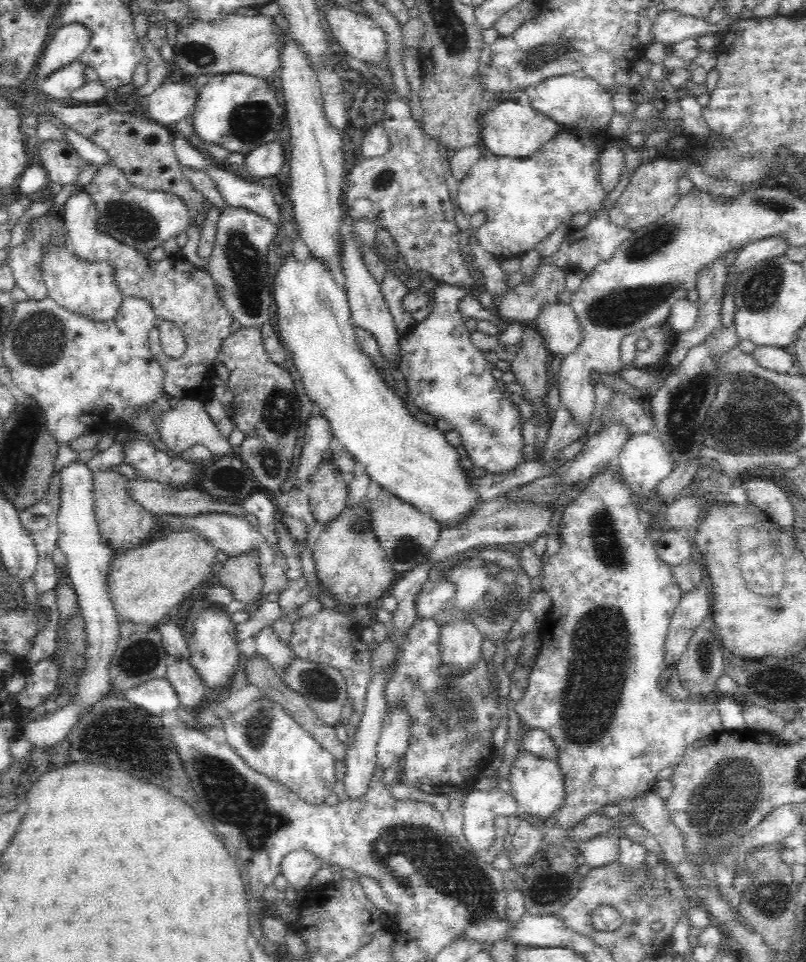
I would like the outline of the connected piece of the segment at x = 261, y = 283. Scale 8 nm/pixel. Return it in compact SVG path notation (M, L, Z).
M222 207L216 220L216 242L212 255L206 259L207 272L215 281L224 307L232 313L237 327L260 328L270 320L273 278L268 273L266 256L274 242L278 228L264 216L242 207Z

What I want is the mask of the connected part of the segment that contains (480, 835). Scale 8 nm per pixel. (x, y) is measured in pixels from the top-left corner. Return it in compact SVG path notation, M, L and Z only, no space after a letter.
M482 785L474 788L463 798L464 829L468 843L478 854L486 856L496 836L495 822L509 818L518 811L520 808L510 792L484 788Z

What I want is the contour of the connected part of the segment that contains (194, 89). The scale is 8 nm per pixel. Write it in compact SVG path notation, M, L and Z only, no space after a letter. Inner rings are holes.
M189 78L178 82L165 80L148 98L148 116L154 123L173 127L195 107L199 88Z

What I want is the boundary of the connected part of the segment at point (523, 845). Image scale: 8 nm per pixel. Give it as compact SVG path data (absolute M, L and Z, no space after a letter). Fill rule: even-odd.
M522 815L520 826L513 836L512 845L507 849L510 866L513 869L526 864L542 844L542 833L538 831L538 827L530 823L529 818L529 815Z

